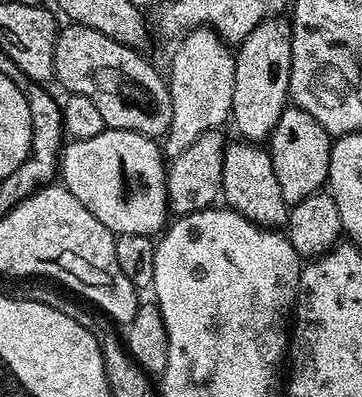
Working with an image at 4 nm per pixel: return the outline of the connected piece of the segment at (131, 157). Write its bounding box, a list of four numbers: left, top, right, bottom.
[59,128,170,238]

